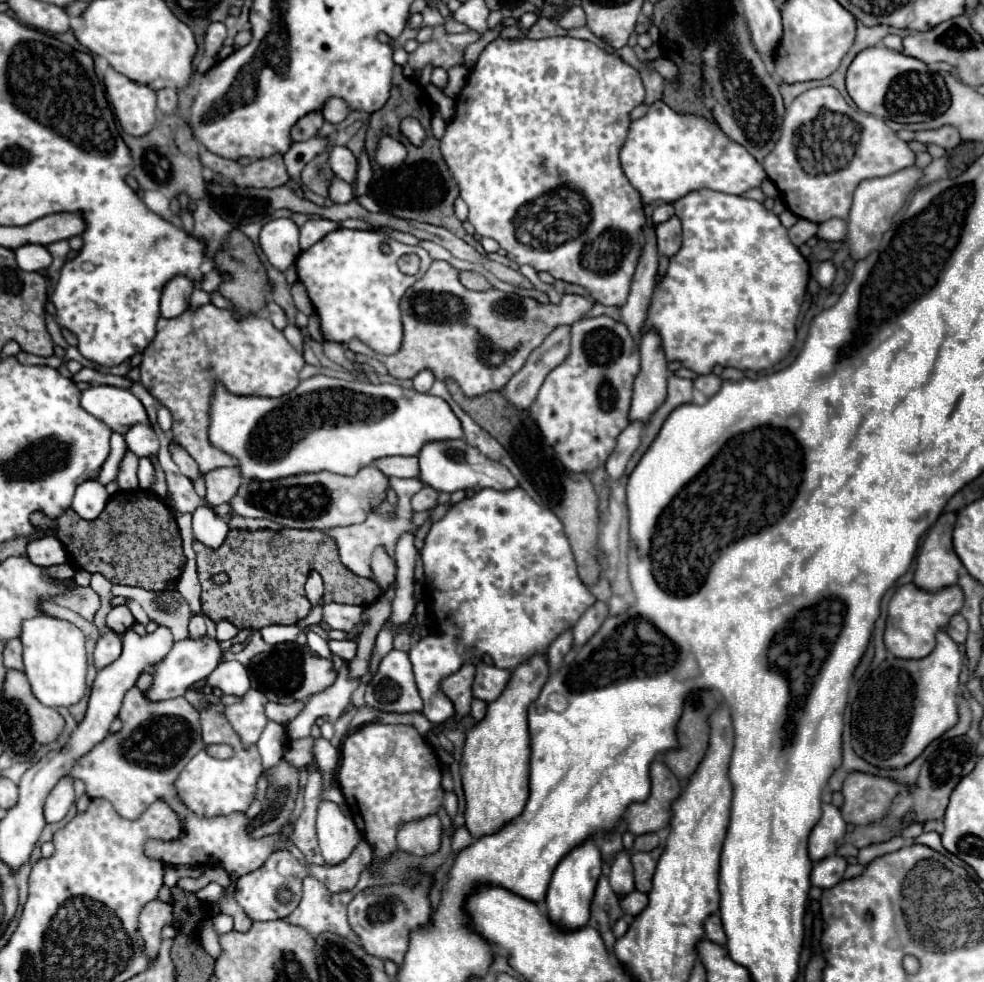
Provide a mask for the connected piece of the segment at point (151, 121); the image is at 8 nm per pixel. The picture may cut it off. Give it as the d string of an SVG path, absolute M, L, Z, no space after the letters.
M107 68L103 82L121 128L131 136L147 134L157 122L155 92L149 86L131 82L113 68Z

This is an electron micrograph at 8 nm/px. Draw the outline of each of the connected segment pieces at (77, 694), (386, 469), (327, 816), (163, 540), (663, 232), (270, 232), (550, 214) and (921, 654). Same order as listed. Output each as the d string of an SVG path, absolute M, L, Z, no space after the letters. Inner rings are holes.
M35 616L23 622L23 662L25 674L31 682L33 694L39 702L51 708L73 706L85 694L87 678L87 654L85 654L85 636L71 622L53 618L53 616Z
M387 456L375 464L385 476L397 478L417 478L419 476L419 460L417 456Z
M321 800L317 812L317 836L319 836L319 852L327 864L339 864L353 848L361 842L361 832L355 822L341 812L341 808L333 802Z
M149 490L123 492L123 508L121 500L113 496L101 516L91 522L79 518L73 508L67 508L59 518L47 518L47 514L35 512L31 514L31 524L41 528L57 528L57 540L63 542L65 550L73 554L75 548L75 566L89 572L99 572L113 584L139 586L145 590L165 590L167 582L177 580L185 566L177 522L173 520L167 504L153 496Z
M673 216L667 222L657 224L655 232L657 232L659 254L673 256L679 250L679 246L681 246L681 222L679 222L679 218Z
M289 218L269 220L261 230L259 244L263 252L267 254L269 262L277 270L285 272L301 252L299 250L299 228Z
M551 36L541 40L521 38L521 40L505 40L497 38L485 46L477 64L471 68L467 84L457 96L455 116L445 128L445 136L439 140L441 154L457 180L461 198L469 206L469 222L475 226L475 232L499 242L509 254L515 256L517 264L529 264L537 272L545 270L557 280L565 280L571 284L579 284L591 292L591 298L605 306L623 306L627 302L631 278L635 274L635 264L645 244L643 228L647 224L643 204L639 192L625 178L619 164L619 148L625 142L627 128L631 124L631 110L645 100L645 88L639 76L639 70L629 66L621 56L611 54L589 40L579 40L571 36Z
M913 582L903 584L895 590L889 602L889 620L885 628L885 646L897 658L925 658L935 648L935 634L941 626L947 626L949 620L961 610L965 602L963 590L955 586L941 588L937 592L927 592L917 588Z

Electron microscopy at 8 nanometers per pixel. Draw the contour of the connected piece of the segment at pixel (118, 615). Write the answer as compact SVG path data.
M113 606L113 610L107 614L107 626L119 634L129 630L135 624L135 618L127 606Z

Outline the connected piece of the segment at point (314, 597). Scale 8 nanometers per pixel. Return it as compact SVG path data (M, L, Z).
M315 570L309 574L307 584L305 584L305 590L307 590L309 602L311 602L313 606L317 606L319 600L321 600L321 596L323 596L323 580L321 580L321 576L319 576Z

